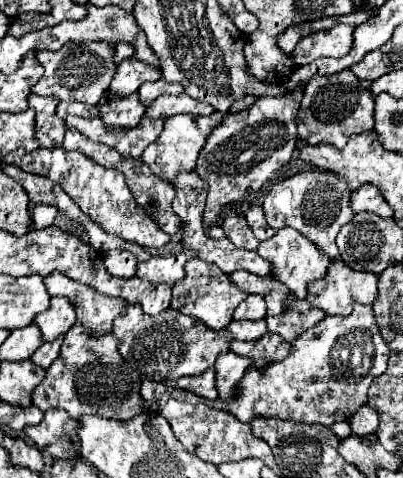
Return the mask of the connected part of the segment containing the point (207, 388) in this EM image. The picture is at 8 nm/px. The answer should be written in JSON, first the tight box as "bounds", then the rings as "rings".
{"bounds":[175,368,217,400],"rings":[[[209,368],[207,372],[199,374],[199,376],[183,376],[179,380],[175,380],[177,388],[183,390],[191,390],[203,398],[215,400],[217,398],[217,388],[215,388],[215,370]]]}

